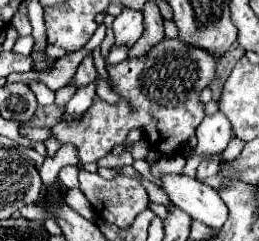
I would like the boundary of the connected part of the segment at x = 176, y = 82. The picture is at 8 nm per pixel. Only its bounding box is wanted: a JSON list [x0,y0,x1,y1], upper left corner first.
[20,36,218,164]

